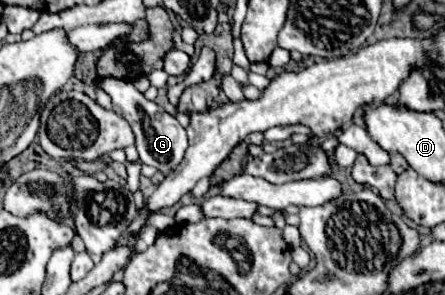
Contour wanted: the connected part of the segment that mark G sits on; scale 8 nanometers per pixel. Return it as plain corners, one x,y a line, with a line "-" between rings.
107,77
107,79
99,81
99,87
105,89
111,95
111,99
113,99
113,111
117,115
123,115
129,121
129,125
133,127
135,145
137,145
141,163
155,167
163,175
167,175
169,171
173,171
181,163
183,153
187,149
187,133
177,123
177,119
173,115
169,115
157,103
145,99
143,93
137,91
131,81
119,81
119,79

